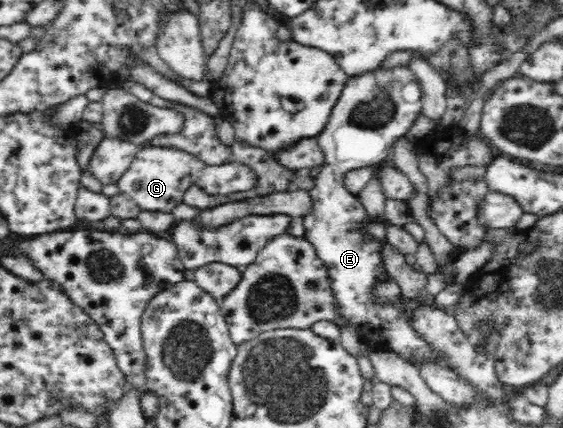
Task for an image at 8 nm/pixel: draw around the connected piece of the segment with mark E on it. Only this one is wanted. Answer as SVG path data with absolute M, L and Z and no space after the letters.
M380 63L371 71L348 76L323 132L317 136L325 163L314 179L314 188L308 191L312 212L303 217L304 239L311 243L327 267L340 320L357 332L369 350L391 350L419 368L423 364L453 368L449 366L449 355L439 351L413 325L413 314L417 310L405 310L402 294L392 303L376 303L373 288L386 272L381 261L384 244L374 242L370 234L362 233L362 227L370 222L368 214L358 198L344 190L347 172L388 162L395 142L411 130L412 123L422 114L421 85L409 64Z

